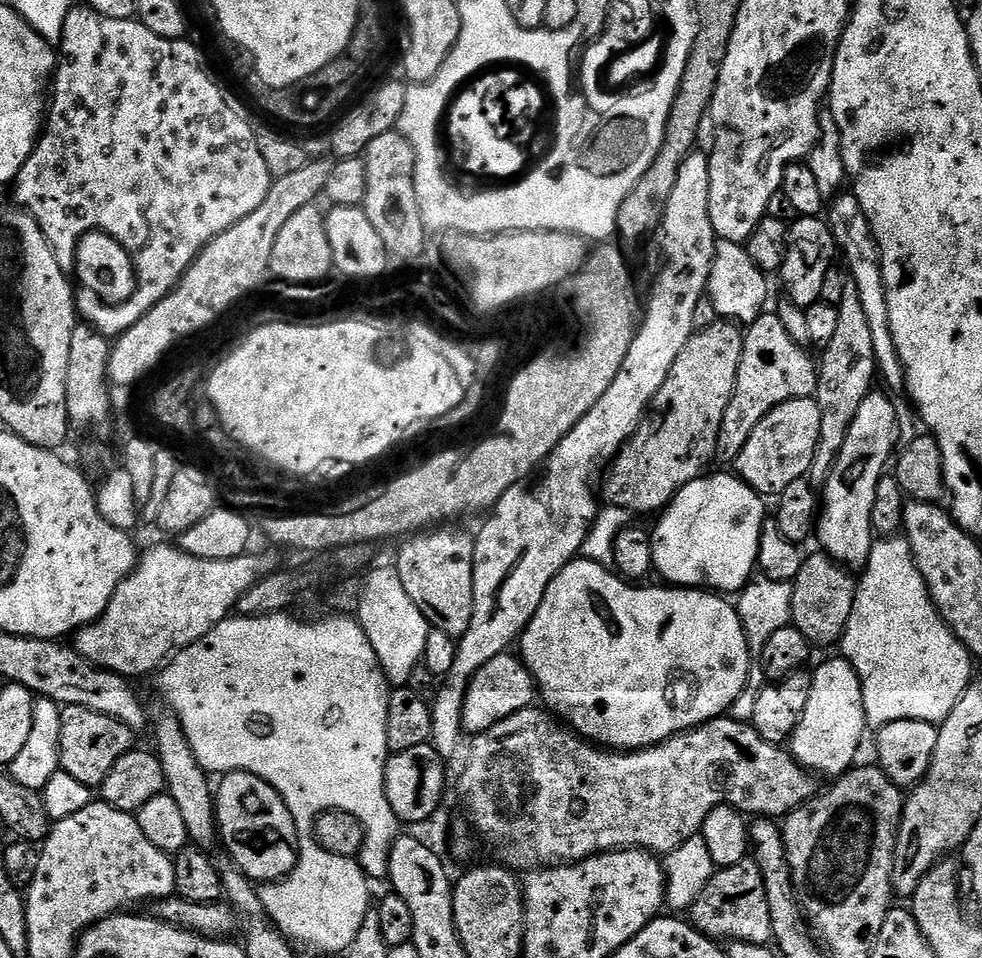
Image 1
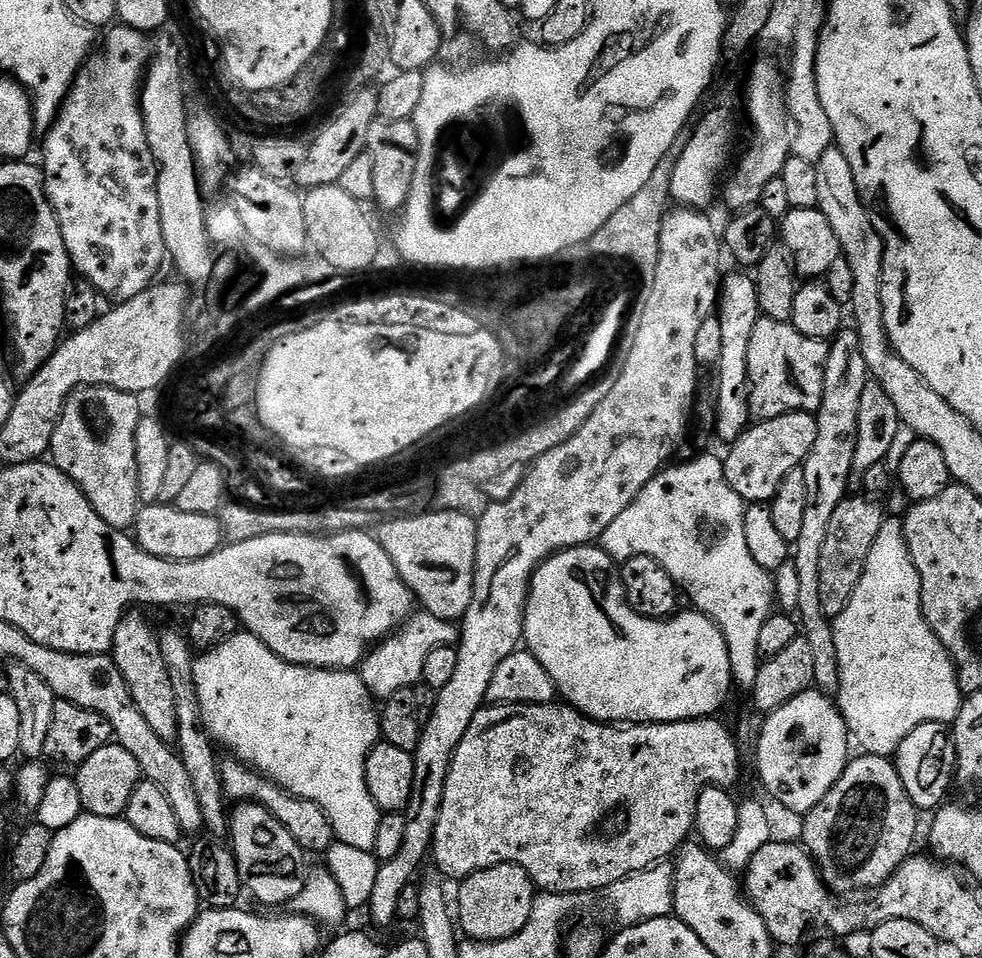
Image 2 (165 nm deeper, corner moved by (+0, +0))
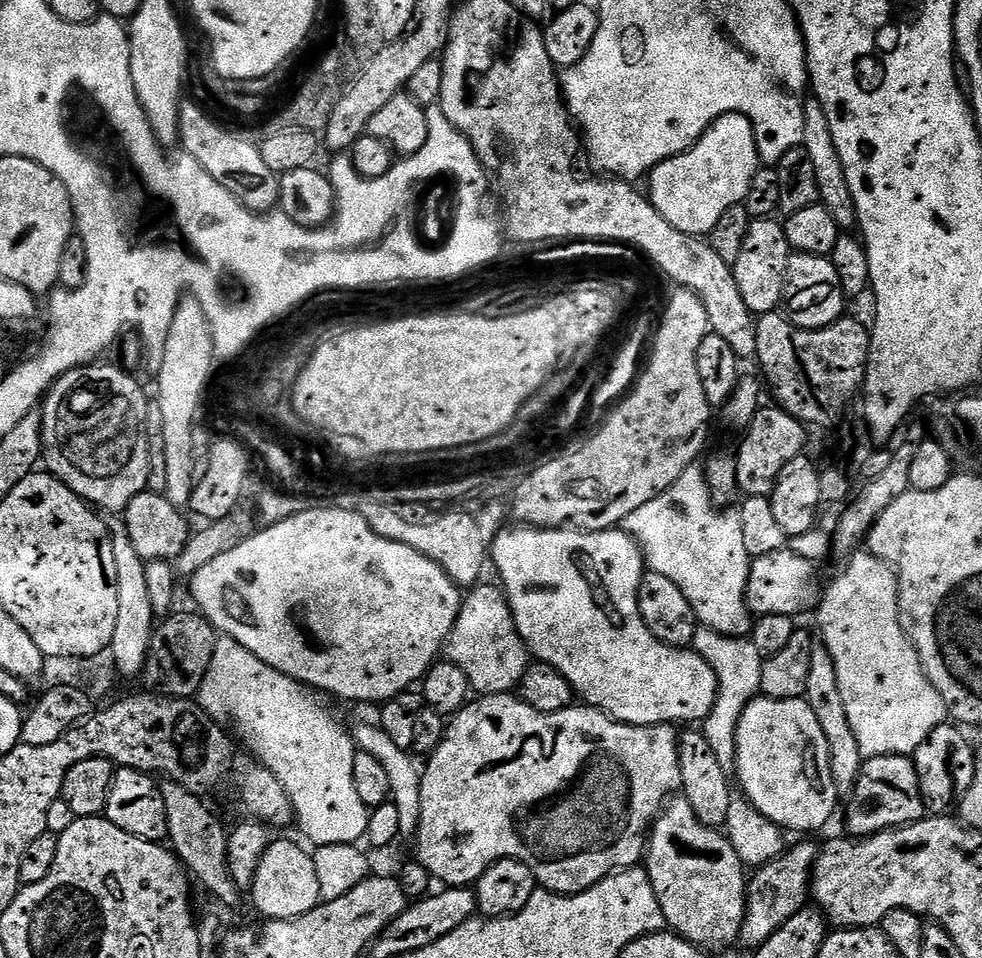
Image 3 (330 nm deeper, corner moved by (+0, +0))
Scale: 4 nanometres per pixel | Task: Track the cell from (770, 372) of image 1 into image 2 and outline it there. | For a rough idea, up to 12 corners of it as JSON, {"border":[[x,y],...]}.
{"border":[[761,315],[748,402],[759,422],[822,406],[829,341]]}

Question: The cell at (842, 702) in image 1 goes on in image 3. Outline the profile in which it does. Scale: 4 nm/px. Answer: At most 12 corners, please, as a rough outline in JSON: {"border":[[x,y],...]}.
{"border":[[757,698],[735,779],[789,833],[835,814],[826,734],[807,700]]}

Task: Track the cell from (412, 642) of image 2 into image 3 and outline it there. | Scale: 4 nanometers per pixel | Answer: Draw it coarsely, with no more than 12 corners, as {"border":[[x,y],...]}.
{"border":[[463,597],[447,659],[480,696],[519,689],[530,653],[508,598]]}

